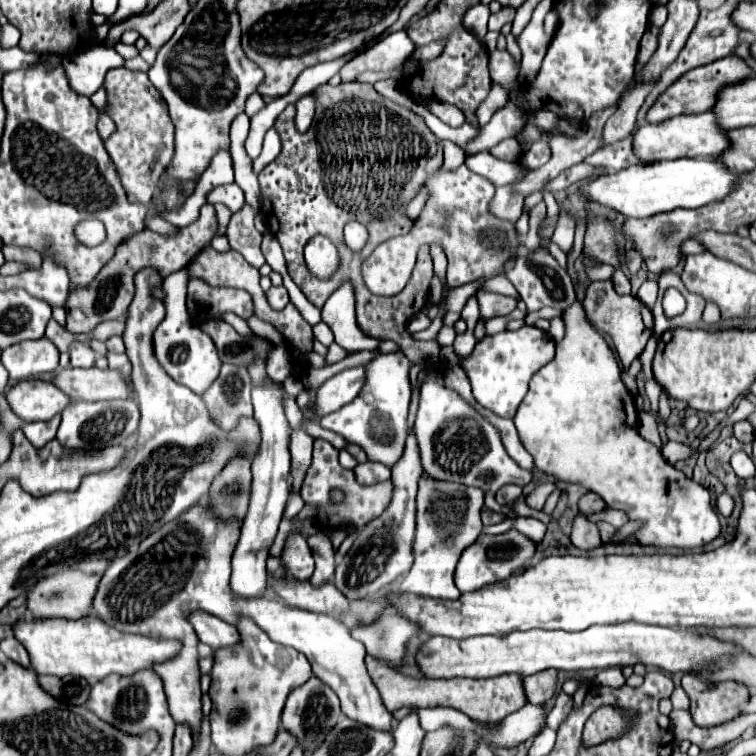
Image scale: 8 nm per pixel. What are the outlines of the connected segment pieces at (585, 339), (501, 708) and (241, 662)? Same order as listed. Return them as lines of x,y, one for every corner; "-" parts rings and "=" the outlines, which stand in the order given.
578,300
570,304
562,312
562,320
566,334
560,342
556,342
556,356
532,376
530,390
518,406
514,418
518,436
524,448
532,454
536,468
552,474
560,482
582,484
588,490
596,492
608,508
626,512
630,520
642,520
642,528
634,532
636,540
642,546
674,546
690,550
716,540
722,532
722,524
712,504
710,492
668,463
654,444
640,438
634,398
620,380
620,368
610,346
606,344
602,334
588,326
582,304
=
366,656
366,668
368,674
374,682
374,686
378,688
384,706
394,712
402,706
418,706
418,708
426,708
426,706
450,706
456,708
460,712
464,712
466,716
480,720
480,722
500,722
504,720
508,714
520,710
526,704
526,696
524,696
524,688
520,682
518,674
502,674
502,676
494,676
494,678
450,678
450,680
416,680
410,676
404,676
402,672
392,670
390,666
376,662
376,658
=
238,616
236,628
240,632
240,642
234,646
214,650
214,666
210,672
212,684
208,692
212,698
212,712
210,712
212,746
224,754
244,754
244,750
252,750
252,746
272,742
276,730
280,728
280,714
288,692
304,684
312,676
312,666
304,654
272,642
268,634
252,618

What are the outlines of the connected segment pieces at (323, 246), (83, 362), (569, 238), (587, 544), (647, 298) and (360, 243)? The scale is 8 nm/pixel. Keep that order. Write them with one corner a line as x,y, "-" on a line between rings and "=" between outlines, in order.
314,236
304,248
304,256
308,270
312,270
316,278
330,280
340,266
338,250
326,236
=
84,342
70,344
70,364
76,368
90,368
94,366
94,350
=
562,208
562,212
560,212
560,220
558,220
558,226
556,226
556,232
554,232
552,240
564,252
568,252
572,248
572,242
574,242
574,218
570,216
570,212
566,208
=
576,516
572,534
570,534
570,542
580,550
594,550
602,544
596,524
586,520
586,516
=
650,276
638,290
638,298
648,306
652,308
654,302
656,302
656,296
658,296
658,280
654,276
=
348,222
344,228
344,240
346,240
348,248
362,250
368,240
368,228
360,222

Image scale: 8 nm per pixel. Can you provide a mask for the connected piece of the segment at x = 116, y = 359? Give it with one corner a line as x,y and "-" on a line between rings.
108,352
108,368
120,370
124,374
124,378
130,378
130,362
126,354
116,354
116,352

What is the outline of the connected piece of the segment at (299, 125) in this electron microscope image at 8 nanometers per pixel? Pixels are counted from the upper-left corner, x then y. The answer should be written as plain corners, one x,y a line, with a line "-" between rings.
300,98
296,102
296,130
298,132
304,134
310,128
314,110
316,110
316,98

